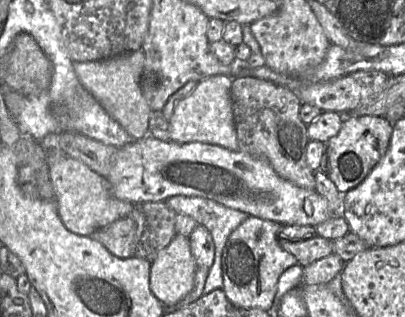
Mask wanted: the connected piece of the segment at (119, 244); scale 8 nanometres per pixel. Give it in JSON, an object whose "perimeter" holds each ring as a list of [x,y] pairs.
{"perimeter":[[[124,217],[97,229],[89,236],[104,245],[111,254],[124,259],[134,256],[135,233],[135,222],[130,217]]]}

